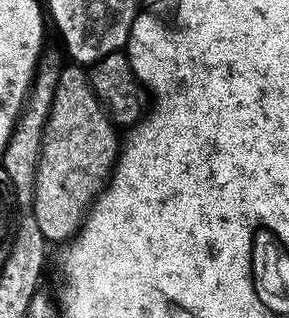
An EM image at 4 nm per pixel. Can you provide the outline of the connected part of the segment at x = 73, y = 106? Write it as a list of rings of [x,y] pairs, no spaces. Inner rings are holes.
[[[79,64],[64,65],[57,80],[53,108],[43,129],[43,155],[39,158],[39,171],[35,181],[36,198],[33,200],[33,212],[37,216],[41,236],[45,236],[48,243],[63,244],[78,235],[95,199],[108,185],[114,171],[117,155],[121,149],[120,139],[115,139],[115,133],[116,127],[99,102],[95,89],[91,87],[88,71]]]

